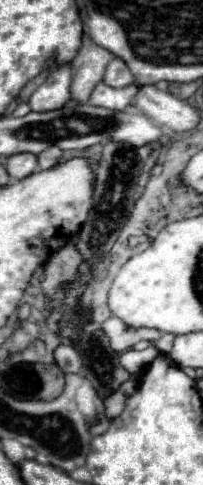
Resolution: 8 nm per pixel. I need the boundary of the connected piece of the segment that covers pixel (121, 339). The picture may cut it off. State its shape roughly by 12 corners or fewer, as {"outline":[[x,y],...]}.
{"outline":[[122,319],[104,321],[104,333],[118,353],[146,339],[160,339],[158,329],[128,327]]}

